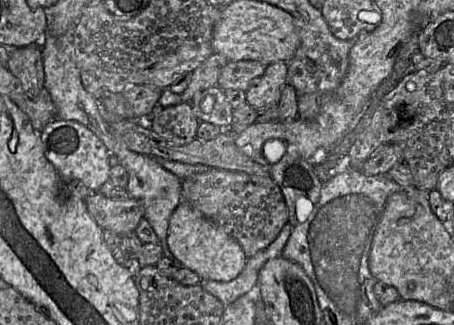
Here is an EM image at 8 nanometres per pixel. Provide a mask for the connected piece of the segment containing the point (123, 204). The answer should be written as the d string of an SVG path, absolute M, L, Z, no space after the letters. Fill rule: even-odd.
M91 192L85 205L87 212L101 229L108 229L119 235L134 232L145 214L142 201L132 197L113 200L100 192Z

